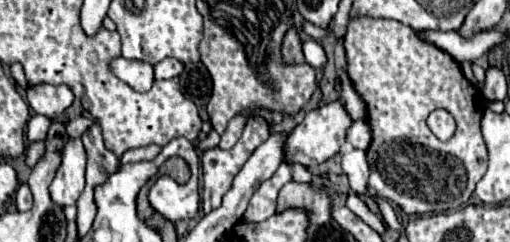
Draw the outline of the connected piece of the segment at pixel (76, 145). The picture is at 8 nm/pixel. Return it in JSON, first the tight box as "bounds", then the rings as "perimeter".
{"bounds":[50,138,86,206],"perimeter":[[[72,138],[64,148],[62,164],[56,172],[56,178],[50,184],[50,196],[56,204],[68,206],[74,204],[84,190],[84,168],[86,152],[80,138]]]}

